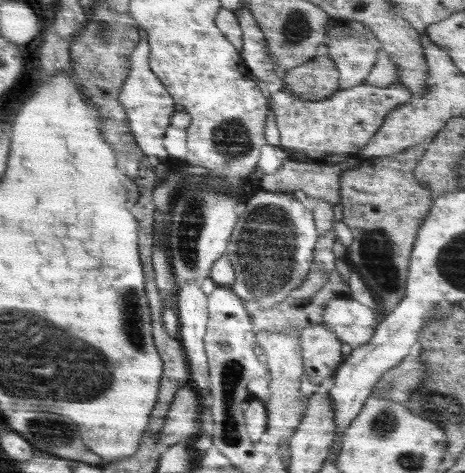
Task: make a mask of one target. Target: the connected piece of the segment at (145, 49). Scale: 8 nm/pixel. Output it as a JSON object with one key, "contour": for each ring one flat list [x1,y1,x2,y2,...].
{"contour":[[145,39,137,42,135,49,129,52,129,72,125,78,121,90,119,90,119,105,125,109,131,133,137,141,139,150,150,159,159,159,163,162,168,158,164,147,165,131,171,123,175,109,175,100,163,87,163,83,155,77,155,73,149,69,149,43]]}

